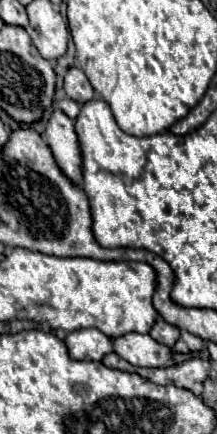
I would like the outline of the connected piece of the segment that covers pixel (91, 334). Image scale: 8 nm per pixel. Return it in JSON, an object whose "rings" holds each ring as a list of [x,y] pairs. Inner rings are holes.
{"rings":[[[80,329],[68,333],[64,339],[68,345],[70,357],[78,361],[102,361],[108,353],[114,351],[112,339],[98,329]]]}

